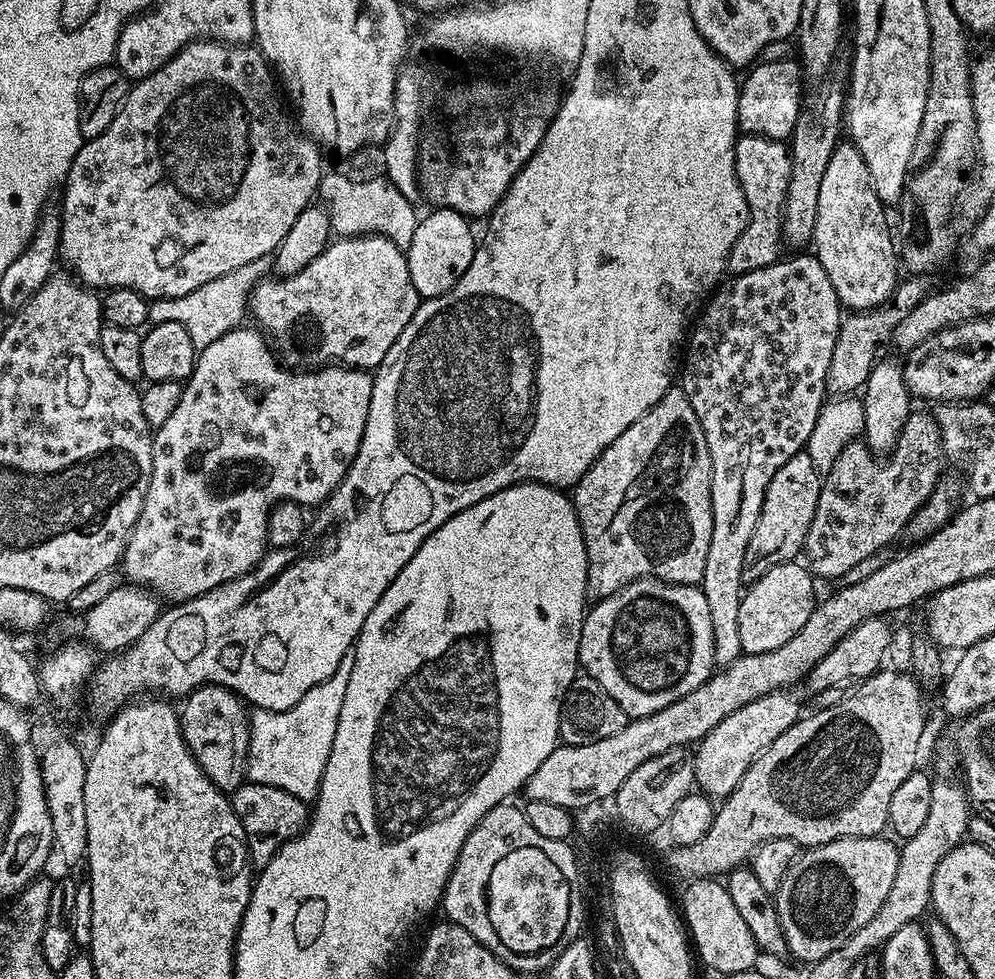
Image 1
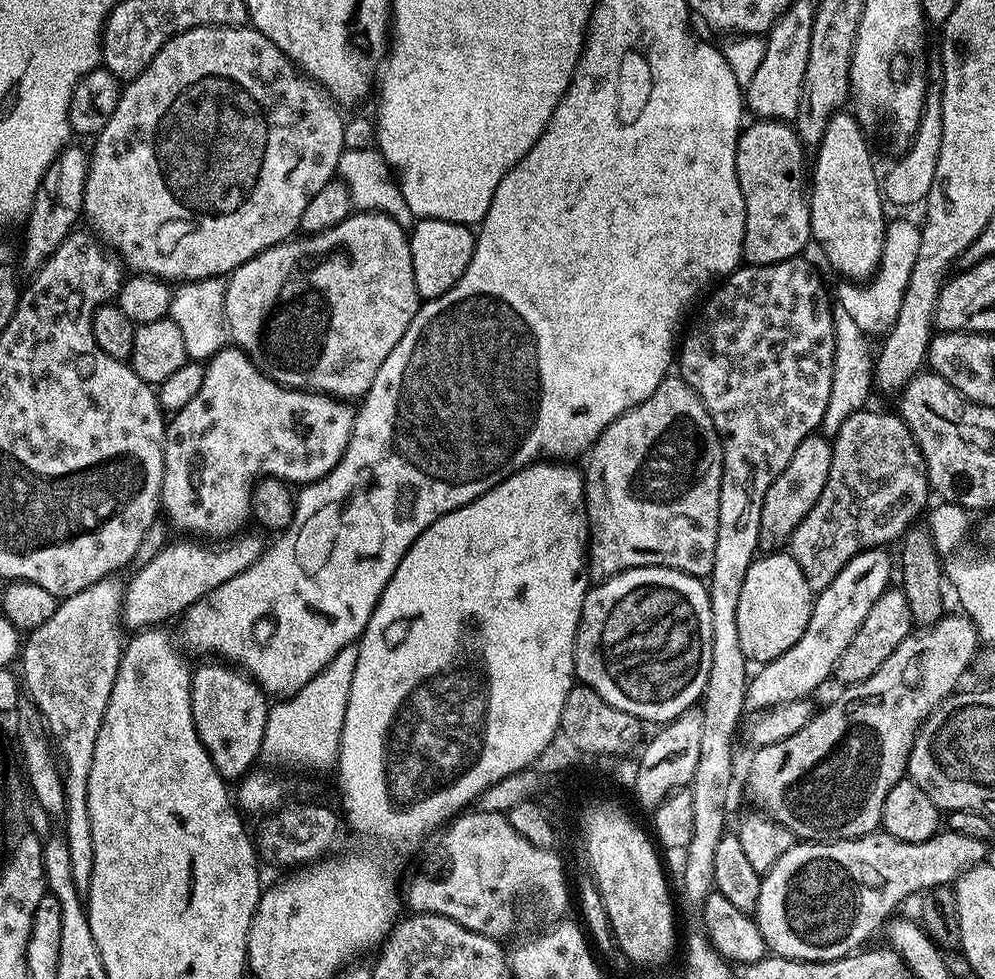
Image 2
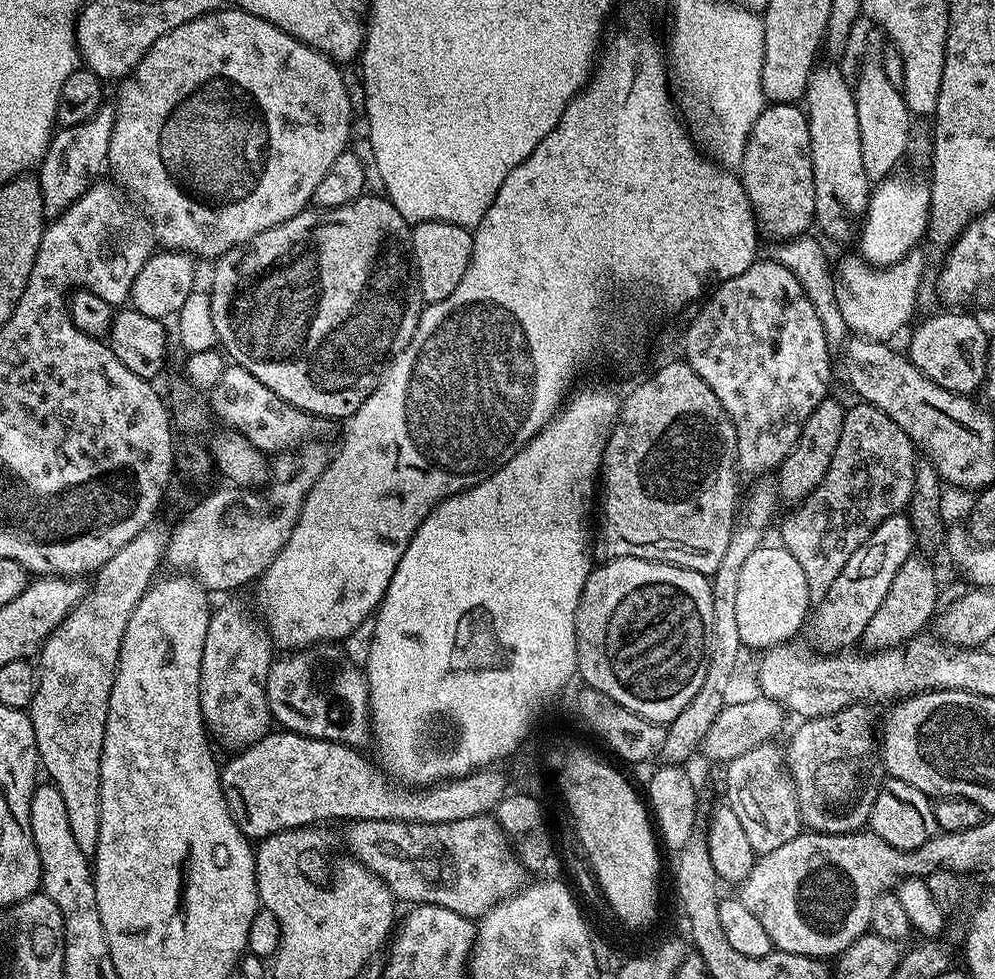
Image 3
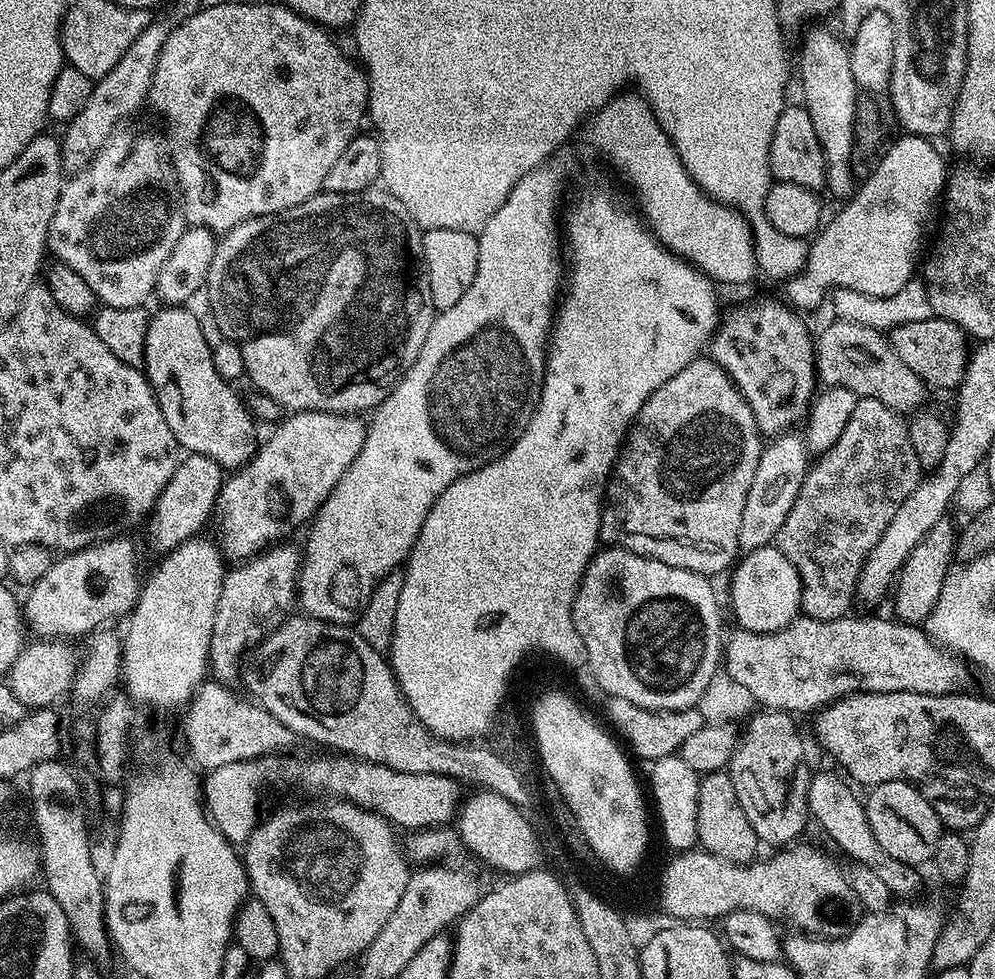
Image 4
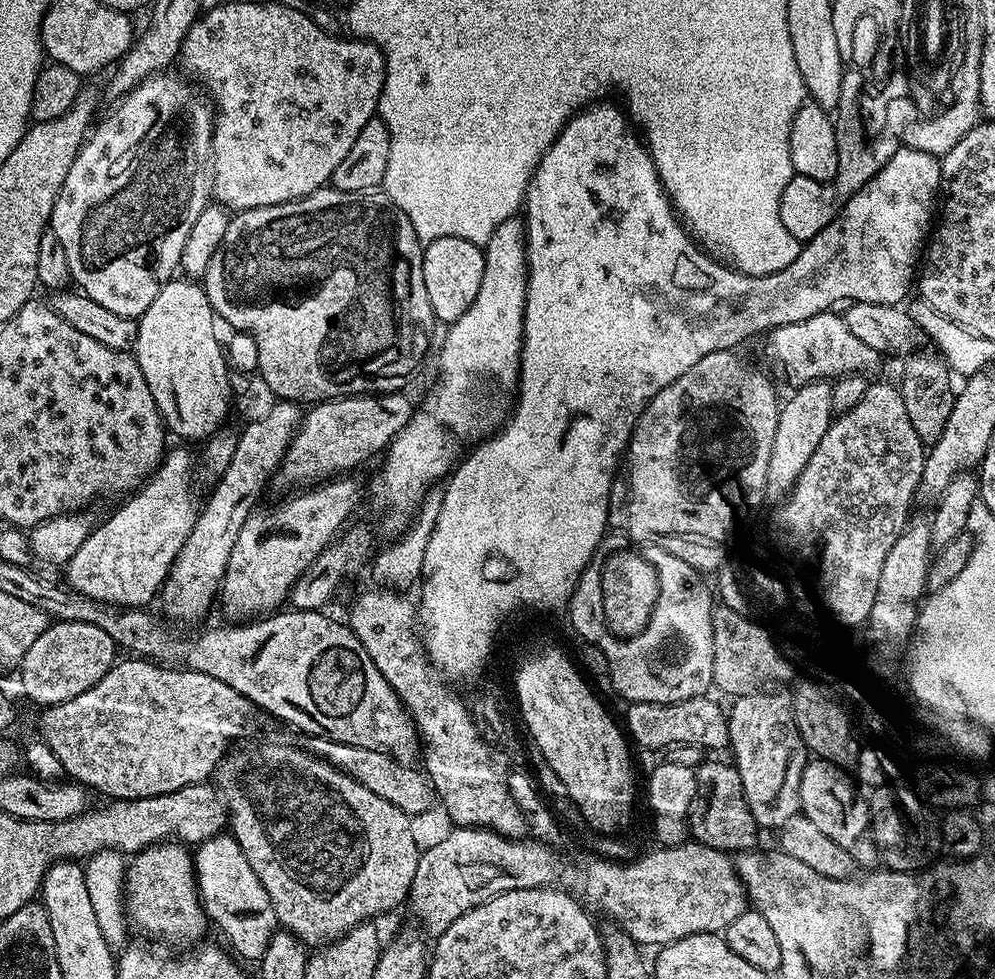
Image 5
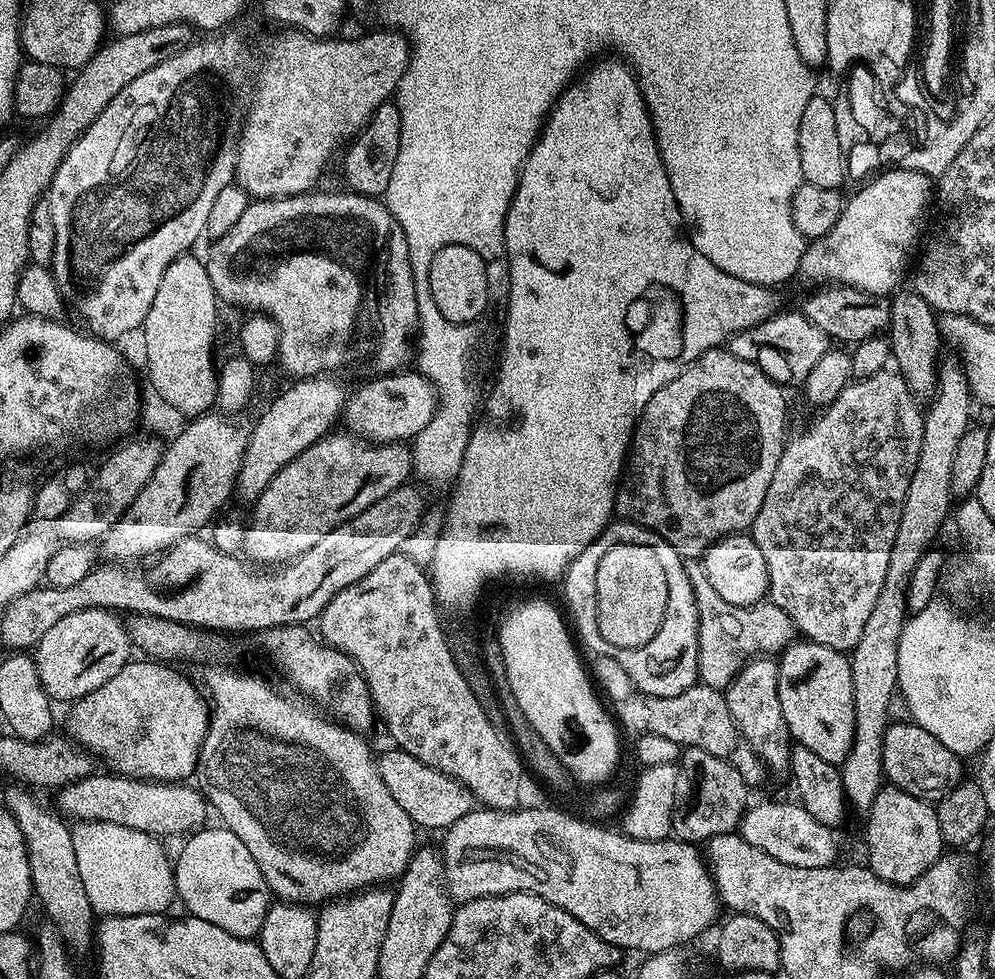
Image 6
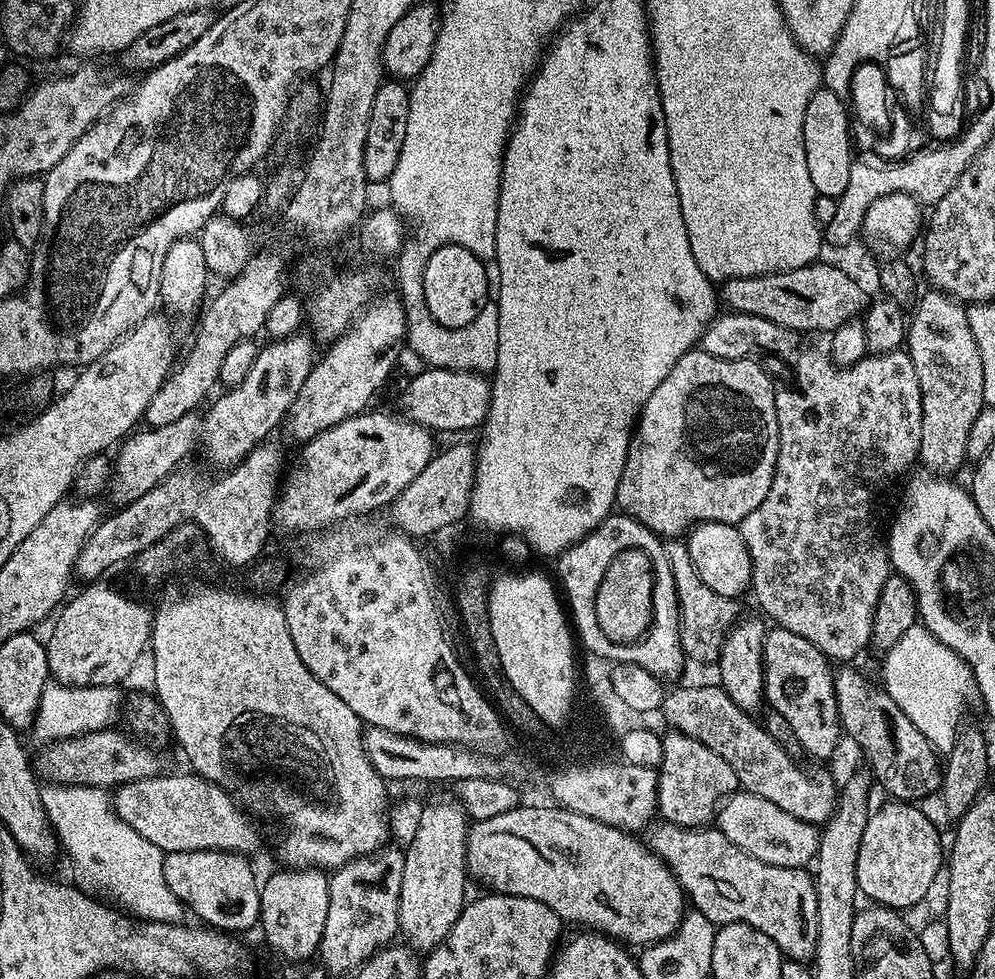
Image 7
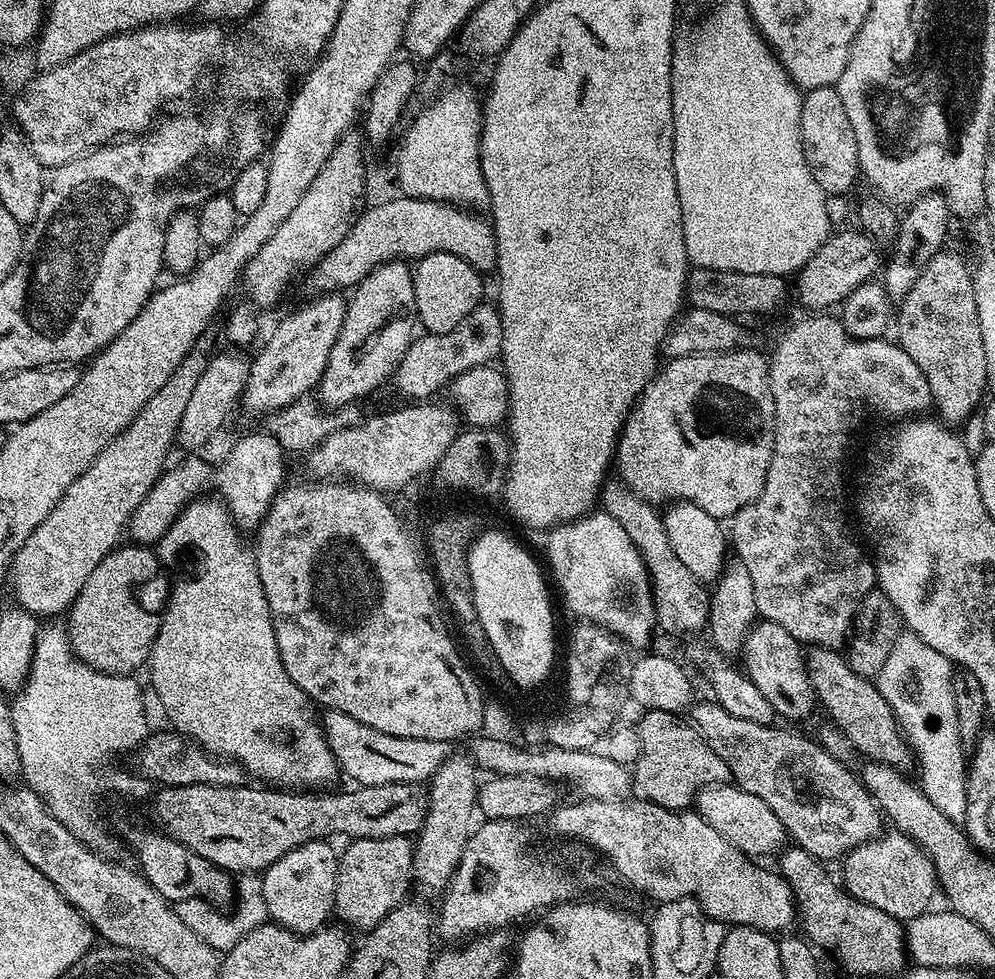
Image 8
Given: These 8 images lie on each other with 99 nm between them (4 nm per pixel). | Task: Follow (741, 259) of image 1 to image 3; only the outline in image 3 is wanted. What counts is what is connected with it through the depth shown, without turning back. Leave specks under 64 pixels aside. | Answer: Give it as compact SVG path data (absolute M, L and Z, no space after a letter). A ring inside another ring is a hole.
M769 103L750 130L744 157L738 165L740 185L750 198L759 231L783 242L803 236L816 220L814 162L810 154L810 126L799 103Z

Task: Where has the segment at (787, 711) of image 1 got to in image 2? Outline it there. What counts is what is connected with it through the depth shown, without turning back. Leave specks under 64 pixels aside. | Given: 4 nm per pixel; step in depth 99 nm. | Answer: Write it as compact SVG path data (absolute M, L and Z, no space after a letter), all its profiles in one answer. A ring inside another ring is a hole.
M883 547L867 548L859 552L842 570L838 570L838 578L830 582L812 602L810 622L806 622L806 630L786 654L774 658L759 669L760 672L751 677L746 689L746 704L749 709L761 710L773 704L790 702L804 697L811 697L815 688L820 688L836 671L838 658L842 658L842 650L850 646L854 634L858 634L858 626L866 622L866 614L870 614L870 606L878 602L883 592L890 587L888 579L894 576L894 560L887 556Z

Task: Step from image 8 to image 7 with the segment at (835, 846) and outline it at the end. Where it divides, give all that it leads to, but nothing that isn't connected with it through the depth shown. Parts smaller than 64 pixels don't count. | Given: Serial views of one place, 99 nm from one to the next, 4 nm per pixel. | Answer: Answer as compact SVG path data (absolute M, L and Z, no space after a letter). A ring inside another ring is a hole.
M692 684L689 688L665 691L659 707L665 725L673 732L698 738L702 746L710 746L710 750L714 750L714 754L734 770L743 791L774 802L779 809L804 823L815 826L827 824L836 809L838 797L838 784L832 781L831 774L820 768L807 772L797 757L788 754L778 746L778 742L774 742L774 738L770 738L759 719L734 706L723 688L712 684Z

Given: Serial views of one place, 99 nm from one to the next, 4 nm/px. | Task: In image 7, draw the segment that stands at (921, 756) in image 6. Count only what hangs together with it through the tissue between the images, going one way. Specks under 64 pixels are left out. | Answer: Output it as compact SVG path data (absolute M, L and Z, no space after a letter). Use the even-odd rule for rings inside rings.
M844 666L835 673L836 705L840 715L840 726L864 751L871 775L889 792L896 802L924 802L927 796L935 797L944 777L941 757L933 744L898 710L898 702L890 698L883 687L871 684L856 666Z

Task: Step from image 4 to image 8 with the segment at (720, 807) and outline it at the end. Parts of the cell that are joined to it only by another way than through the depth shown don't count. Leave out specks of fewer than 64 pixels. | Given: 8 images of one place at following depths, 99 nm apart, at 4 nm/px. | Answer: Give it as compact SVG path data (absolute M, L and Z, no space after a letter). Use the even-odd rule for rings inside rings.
M648 710L639 717L640 752L634 765L634 792L666 810L683 812L693 807L696 796L713 784L732 780L730 770L687 719L675 712Z

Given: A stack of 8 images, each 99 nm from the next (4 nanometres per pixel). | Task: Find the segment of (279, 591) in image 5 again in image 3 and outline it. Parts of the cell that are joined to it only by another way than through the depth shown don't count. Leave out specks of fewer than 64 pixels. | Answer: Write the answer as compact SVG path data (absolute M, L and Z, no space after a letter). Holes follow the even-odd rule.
M217 607L206 630L206 646L202 646L200 709L215 743L232 748L228 750L243 750L258 742L274 720L268 702L270 636L265 625L256 620L240 608Z

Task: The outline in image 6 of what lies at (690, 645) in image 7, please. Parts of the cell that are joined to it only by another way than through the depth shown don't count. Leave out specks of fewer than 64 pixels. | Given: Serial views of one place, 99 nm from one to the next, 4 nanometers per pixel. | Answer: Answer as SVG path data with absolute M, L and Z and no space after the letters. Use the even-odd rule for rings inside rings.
M692 558L684 570L692 583L698 608L698 680L711 688L725 689L750 658L779 654L797 639L794 622L778 606L761 602L754 606L730 606L718 594L704 573L703 563Z

